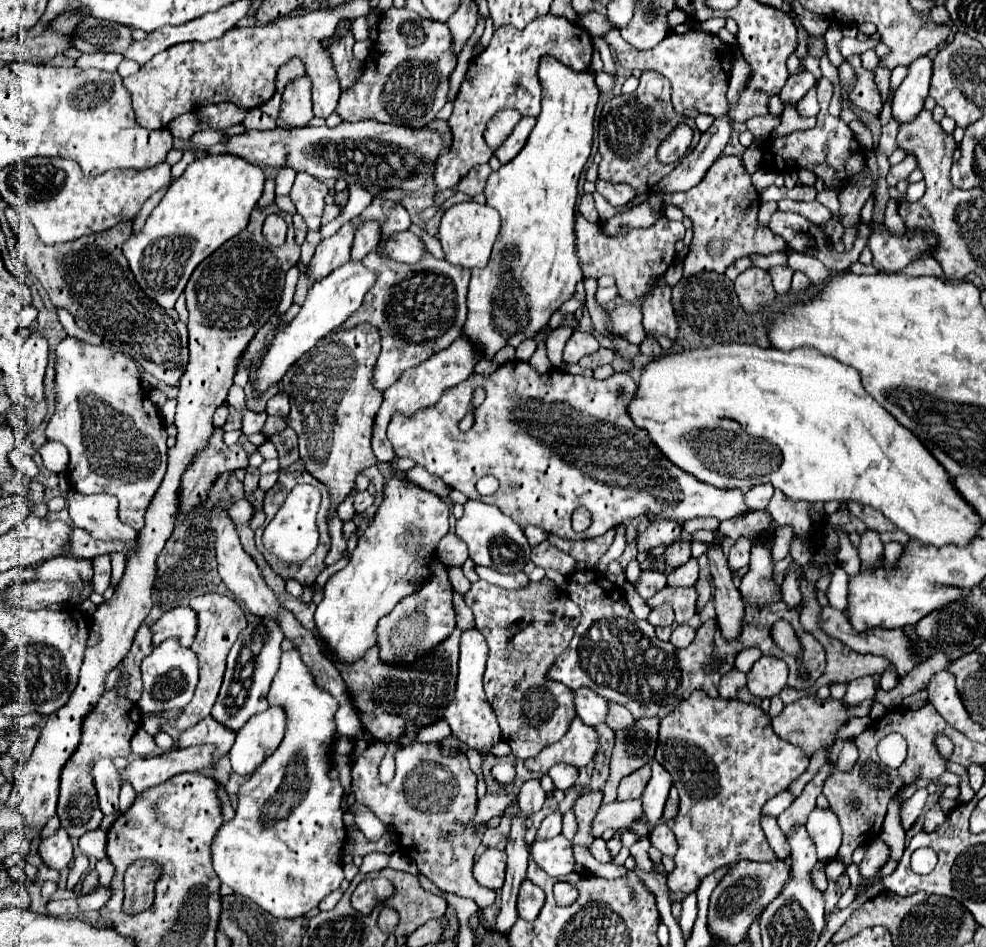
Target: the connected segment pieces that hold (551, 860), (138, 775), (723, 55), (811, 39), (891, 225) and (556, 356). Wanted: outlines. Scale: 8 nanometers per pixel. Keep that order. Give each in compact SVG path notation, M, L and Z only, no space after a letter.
M558 835L548 841L542 841L542 839L534 841L532 855L538 867L542 867L550 877L564 877L572 873L576 867L572 841L568 841L564 835Z
M196 745L186 749L176 749L160 757L132 759L128 769L120 771L122 781L130 781L136 793L156 787L174 775L186 771L202 771L214 765L214 745Z
M612 29L604 35L606 43L616 51L618 63L626 69L654 69L672 83L672 105L678 115L684 115L684 109L694 107L700 113L708 113L712 117L722 117L728 113L726 87L730 79L730 57L734 57L732 47L722 43L716 35L704 31L688 31L684 35L668 35L650 51L638 51L626 41L622 41L620 31Z
M808 33L808 55L814 59L820 59L822 55L826 55L826 39L824 35L810 35Z
M890 199L888 201L888 207L886 207L886 217L884 217L884 227L894 235L894 237L902 237L906 235L906 225L902 221L902 217L898 217L898 207L899 203L896 203L896 199Z
M562 325L558 329L554 329L548 339L546 339L546 349L548 349L548 357L550 357L550 363L560 367L564 361L562 361L562 349L566 345L566 341L570 339L570 335L574 333L572 327L568 325Z

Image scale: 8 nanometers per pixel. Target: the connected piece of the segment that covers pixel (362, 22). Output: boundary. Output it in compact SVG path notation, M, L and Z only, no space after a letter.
M356 19L352 23L352 33L354 33L354 39L356 41L366 41L368 39L368 25L366 25L366 19Z

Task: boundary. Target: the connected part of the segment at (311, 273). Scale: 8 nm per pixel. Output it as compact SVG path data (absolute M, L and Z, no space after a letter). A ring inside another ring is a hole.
M346 221L330 239L322 239L322 243L316 247L316 253L310 261L310 269L306 275L312 281L318 281L326 275L330 275L336 267L350 261L350 251L354 243L356 227L352 221Z

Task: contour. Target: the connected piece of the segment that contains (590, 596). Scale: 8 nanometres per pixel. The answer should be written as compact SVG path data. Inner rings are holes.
M576 571L566 581L564 591L570 591L570 599L578 603L582 611L582 619L574 633L572 643L568 649L556 659L552 677L568 685L570 689L588 687L594 693L606 697L612 703L624 705L636 719L642 717L666 717L680 701L684 701L690 693L702 689L710 697L718 697L718 681L720 673L734 667L734 657L744 647L758 647L764 655L774 655L784 659L790 667L788 687L792 689L808 689L826 669L826 653L821 644L806 633L800 625L800 611L802 603L790 609L782 599L768 603L766 607L756 607L744 601L744 621L742 631L736 639L728 641L716 623L716 619L708 619L704 625L698 627L696 639L686 647L678 649L670 641L664 643L656 637L654 627L648 621L638 621L626 603L624 591L610 583L606 575L596 571ZM778 619L786 619L796 635L804 645L804 665L810 671L810 679L802 681L798 677L798 663L794 657L776 649L770 639L770 629ZM710 665L720 665L716 671L708 673Z

